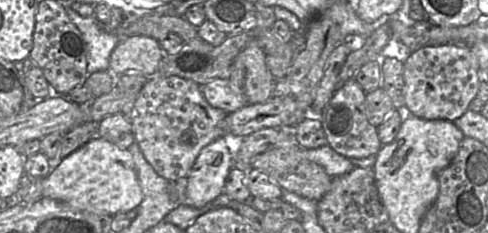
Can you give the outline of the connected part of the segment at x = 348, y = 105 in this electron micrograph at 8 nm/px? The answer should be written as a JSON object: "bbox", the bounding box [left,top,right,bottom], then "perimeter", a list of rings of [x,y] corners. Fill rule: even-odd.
{"bbox":[319,79,382,159],"perimeter":[[[351,79],[341,86],[319,114],[327,145],[347,159],[362,159],[376,156],[382,144],[377,136],[377,128],[367,118],[366,92]]]}

